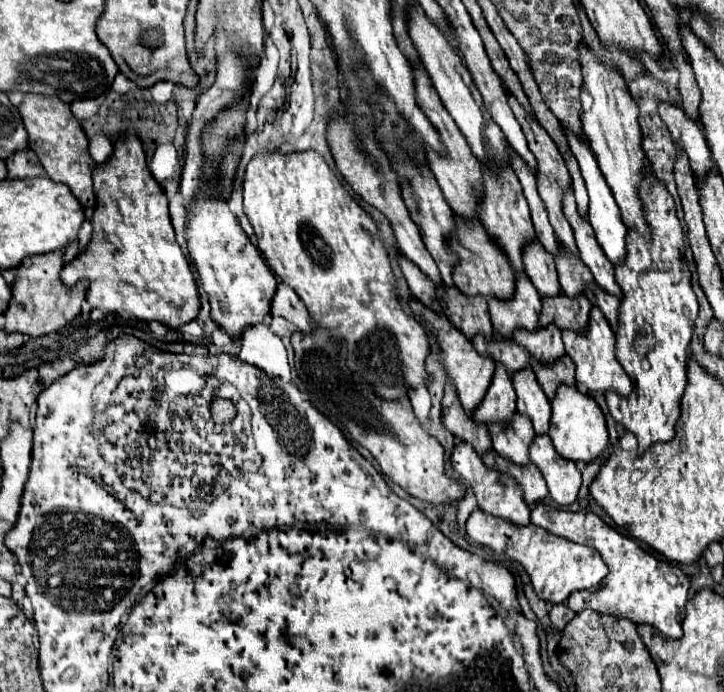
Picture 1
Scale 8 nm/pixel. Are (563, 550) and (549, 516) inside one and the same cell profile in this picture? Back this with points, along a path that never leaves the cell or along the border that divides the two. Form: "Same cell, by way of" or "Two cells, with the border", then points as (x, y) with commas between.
Two cells, with the border (531, 523), (549, 533), (555, 534), (557, 537), (575, 542), (576, 544), (590, 546), (597, 553), (600, 553), (602, 560)

